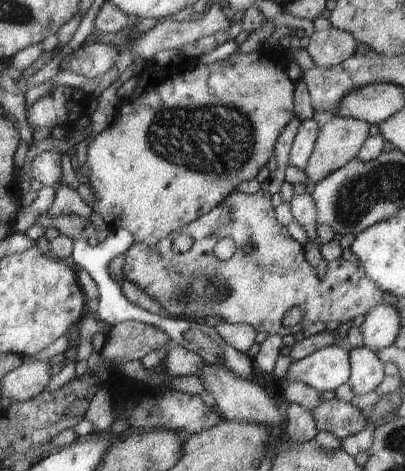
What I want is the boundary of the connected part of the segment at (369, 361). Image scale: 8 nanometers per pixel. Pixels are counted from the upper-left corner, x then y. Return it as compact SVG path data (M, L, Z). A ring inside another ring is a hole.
M361 346L350 349L349 354L349 381L353 395L366 395L374 392L382 381L383 365L378 361L375 353Z

